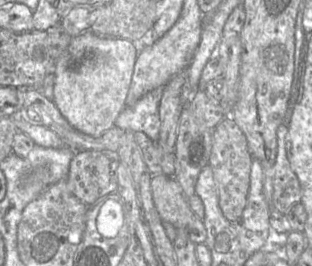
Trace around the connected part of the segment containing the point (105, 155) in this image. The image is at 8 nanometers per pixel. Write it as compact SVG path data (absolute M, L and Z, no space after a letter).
M78 151L72 158L67 181L73 194L89 207L100 198L116 192L116 170L120 163L117 151Z

